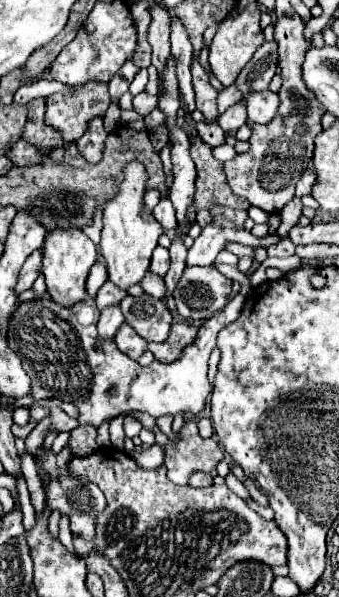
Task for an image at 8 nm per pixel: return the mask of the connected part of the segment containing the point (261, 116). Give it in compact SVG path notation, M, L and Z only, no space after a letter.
M253 91L245 101L249 119L253 123L269 123L275 117L275 111L279 107L277 93L271 91Z

